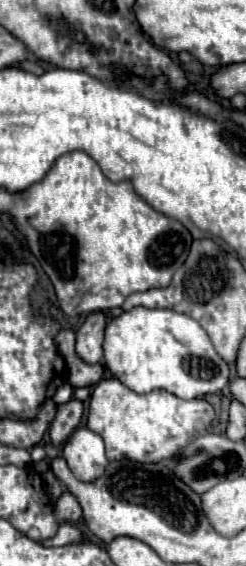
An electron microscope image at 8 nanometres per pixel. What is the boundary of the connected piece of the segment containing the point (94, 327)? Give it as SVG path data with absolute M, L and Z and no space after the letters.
M93 312L81 324L81 328L77 330L77 344L75 344L75 352L81 360L89 364L103 360L103 336L107 322L109 322L107 312Z

